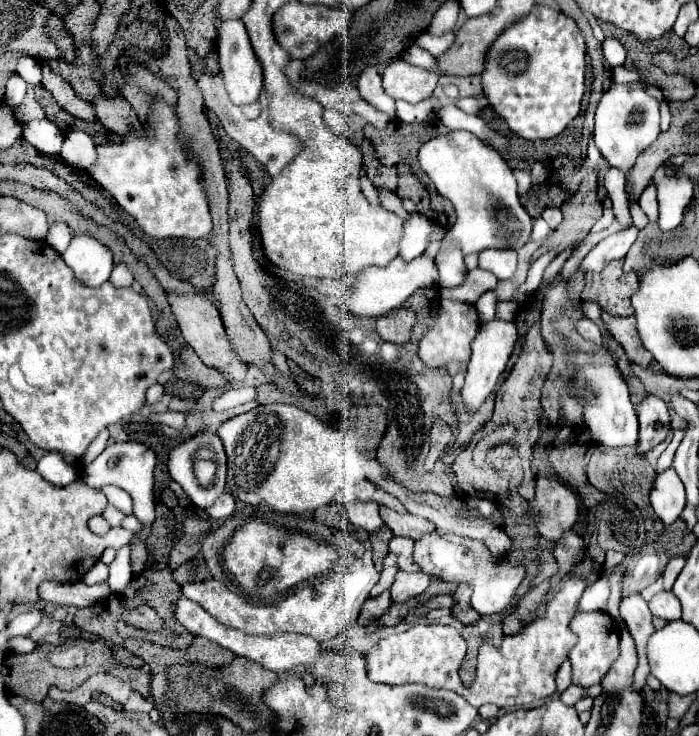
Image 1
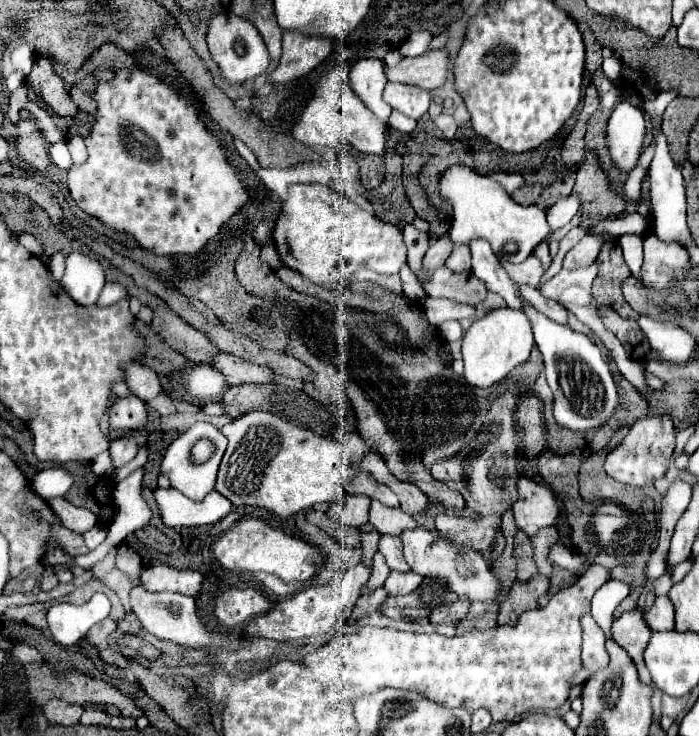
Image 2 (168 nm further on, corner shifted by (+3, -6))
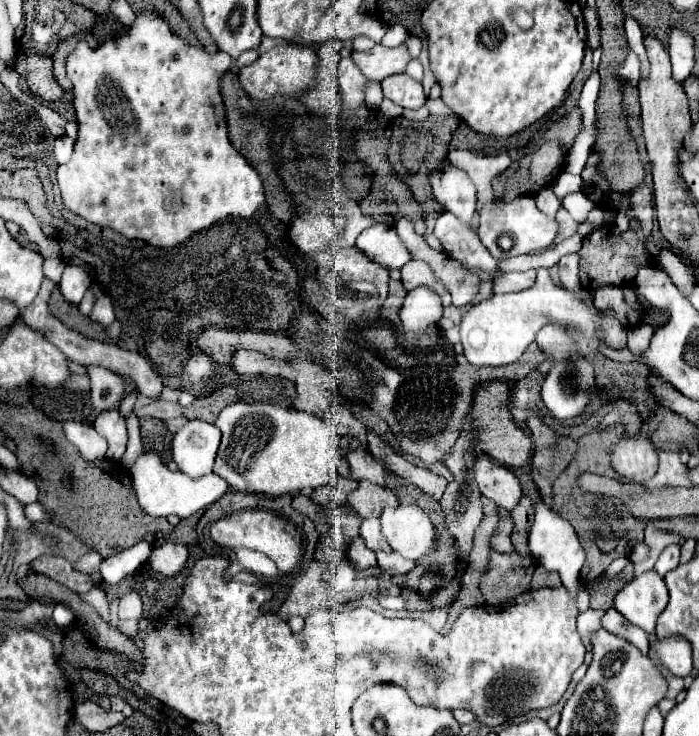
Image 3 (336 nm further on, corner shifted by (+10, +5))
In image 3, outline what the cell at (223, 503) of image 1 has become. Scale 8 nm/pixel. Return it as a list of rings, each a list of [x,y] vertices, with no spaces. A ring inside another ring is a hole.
[[[142,451],[136,457],[136,461],[128,467],[128,471],[130,471],[134,495],[136,495],[138,503],[140,503],[140,507],[144,509],[144,513],[148,513],[152,517],[168,517],[168,515],[190,517],[192,513],[212,505],[228,489],[228,483],[222,477],[214,475],[214,473],[198,477],[198,479],[186,477],[184,473],[176,475],[174,471],[170,471],[164,465],[162,457],[158,453],[154,453],[154,451]]]

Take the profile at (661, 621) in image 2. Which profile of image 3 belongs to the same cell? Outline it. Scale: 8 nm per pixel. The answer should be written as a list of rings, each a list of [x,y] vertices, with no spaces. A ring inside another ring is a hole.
[[[646,571],[628,581],[614,597],[614,609],[632,625],[642,627],[648,635],[654,633],[658,615],[668,605],[668,587],[656,571]]]

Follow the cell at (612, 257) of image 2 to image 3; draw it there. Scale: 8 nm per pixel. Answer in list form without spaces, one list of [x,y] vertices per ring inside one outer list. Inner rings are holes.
[[[648,183],[638,185],[630,195],[630,213],[640,213],[640,229],[624,231],[620,233],[616,227],[604,225],[602,229],[590,233],[590,237],[584,237],[584,245],[578,251],[580,255],[580,283],[586,291],[594,291],[602,285],[626,285],[632,283],[638,267],[644,263],[652,263],[650,255],[646,251],[646,241],[652,235],[652,187]]]

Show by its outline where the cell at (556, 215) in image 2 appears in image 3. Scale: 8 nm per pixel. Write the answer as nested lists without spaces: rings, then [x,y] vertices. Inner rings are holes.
[[[562,171],[562,173],[556,177],[556,181],[552,183],[552,189],[554,189],[556,197],[562,199],[564,195],[582,189],[582,177],[572,175],[572,173],[568,173],[568,171]]]

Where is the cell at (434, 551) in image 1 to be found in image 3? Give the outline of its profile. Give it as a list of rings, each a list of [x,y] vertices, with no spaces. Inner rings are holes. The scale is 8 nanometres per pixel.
[[[418,505],[386,507],[380,515],[382,535],[404,559],[418,559],[436,549],[434,525]]]

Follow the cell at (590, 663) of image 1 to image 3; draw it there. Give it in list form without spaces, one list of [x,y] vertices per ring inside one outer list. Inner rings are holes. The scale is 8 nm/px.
[[[600,609],[582,611],[582,613],[578,615],[578,633],[580,633],[584,639],[590,639],[592,633],[602,627],[602,625],[600,625],[602,615],[604,615],[604,611],[600,611]]]

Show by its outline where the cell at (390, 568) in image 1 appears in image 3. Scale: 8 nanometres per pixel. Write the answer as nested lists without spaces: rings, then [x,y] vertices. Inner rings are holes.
[[[360,537],[352,539],[350,545],[348,545],[348,557],[350,557],[350,563],[358,569],[358,571],[364,571],[364,569],[370,569],[370,567],[376,567],[376,555],[374,551],[370,551]]]

